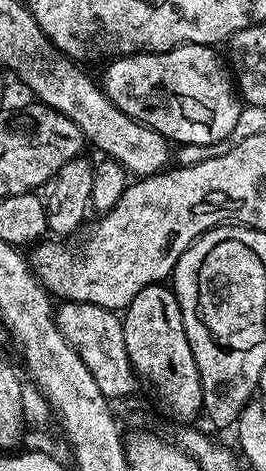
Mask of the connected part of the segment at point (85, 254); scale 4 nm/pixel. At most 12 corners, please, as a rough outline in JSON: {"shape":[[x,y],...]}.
{"shape":[[243,148],[128,184],[79,249],[30,250],[52,298],[123,311],[218,225]]}

